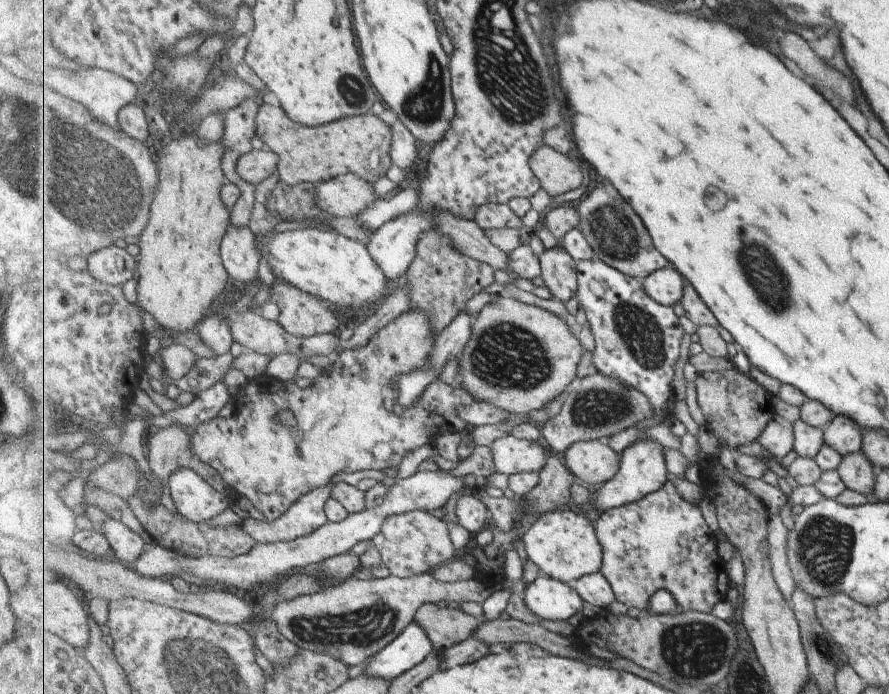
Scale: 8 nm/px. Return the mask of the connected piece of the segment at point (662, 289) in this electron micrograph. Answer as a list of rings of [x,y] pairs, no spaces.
[[[672,264],[656,270],[642,281],[642,284],[653,300],[665,306],[680,303],[685,296],[685,278]]]

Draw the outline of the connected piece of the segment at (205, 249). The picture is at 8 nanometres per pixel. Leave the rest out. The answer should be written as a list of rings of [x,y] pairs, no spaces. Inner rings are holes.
[[[186,130],[182,139],[171,141],[159,151],[159,188],[153,200],[149,226],[145,227],[140,238],[137,259],[138,304],[152,314],[156,323],[171,332],[171,335],[197,330],[210,316],[213,300],[230,287],[227,282],[229,272],[221,258],[223,238],[232,218],[232,212],[229,212],[221,198],[221,190],[229,182],[223,167],[227,148],[222,142],[211,142],[205,146],[199,136],[188,133],[189,130]]]

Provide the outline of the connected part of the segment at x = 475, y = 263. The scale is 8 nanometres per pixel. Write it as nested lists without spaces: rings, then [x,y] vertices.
[[[436,230],[425,232],[420,238],[415,260],[408,270],[411,309],[427,312],[431,328],[440,333],[466,310],[473,296],[481,294],[487,286],[496,282],[496,268],[463,254],[461,250],[457,250],[453,238],[439,234]]]

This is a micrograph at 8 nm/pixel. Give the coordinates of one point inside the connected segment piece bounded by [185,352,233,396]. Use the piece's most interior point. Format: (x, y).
(206, 371)

